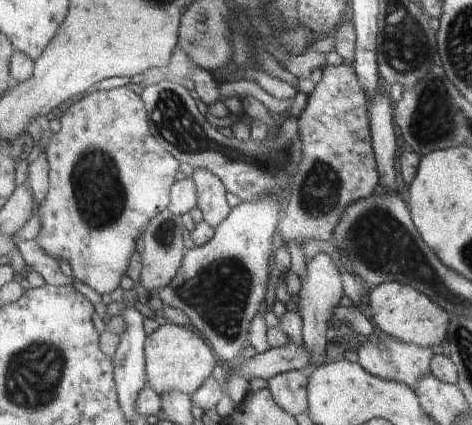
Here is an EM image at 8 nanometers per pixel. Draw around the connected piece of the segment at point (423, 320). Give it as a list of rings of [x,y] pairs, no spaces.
[[[400,282],[377,285],[369,290],[369,306],[378,329],[399,340],[431,348],[442,343],[446,335],[446,323],[449,321],[445,310],[412,286]]]

